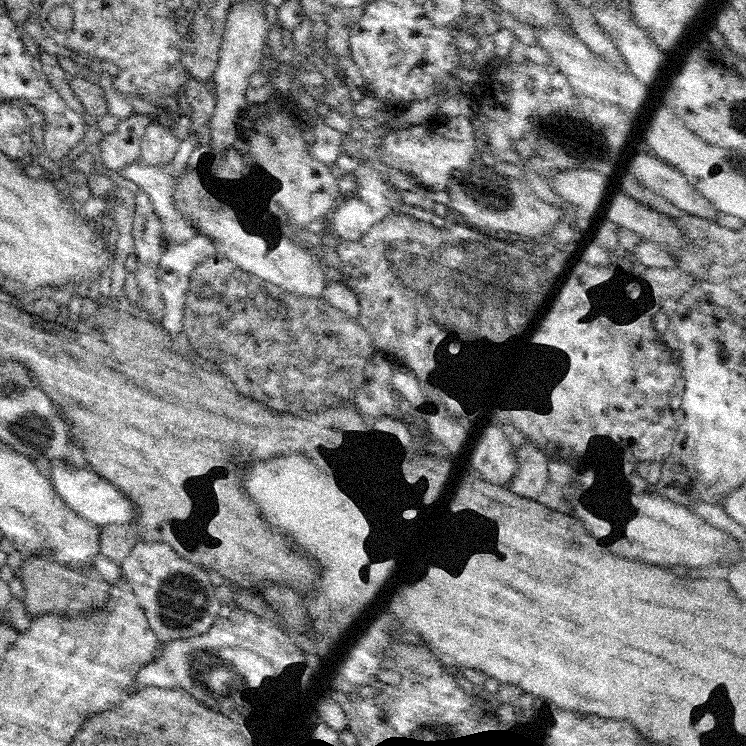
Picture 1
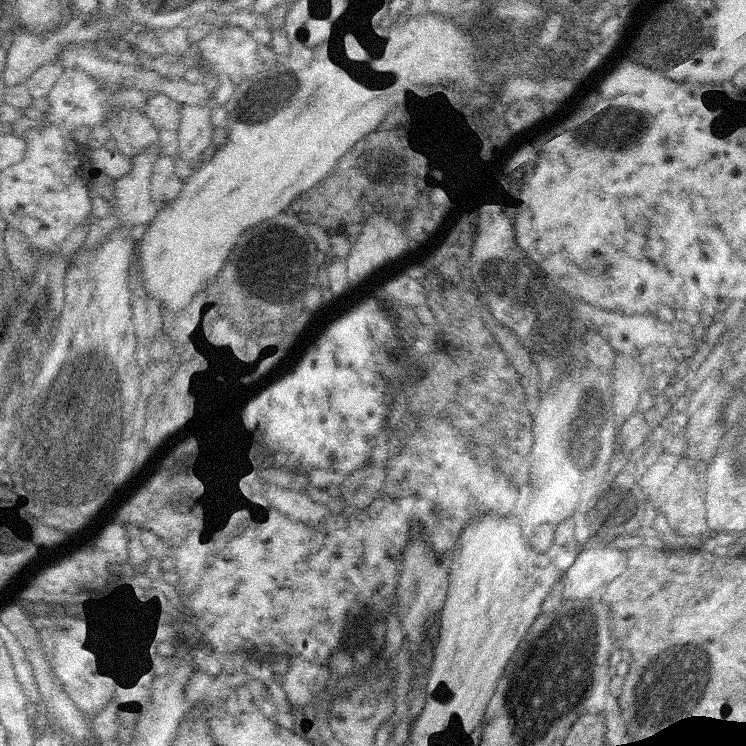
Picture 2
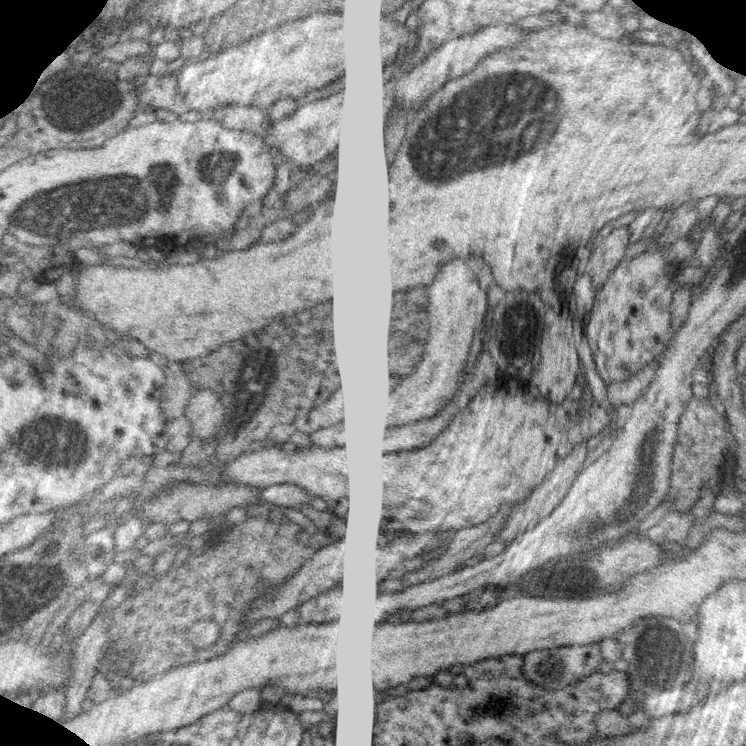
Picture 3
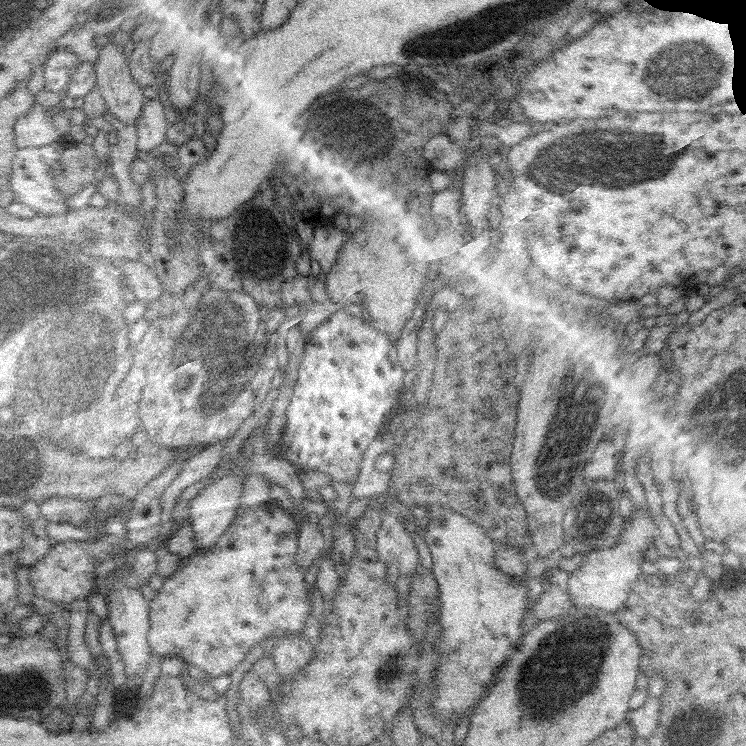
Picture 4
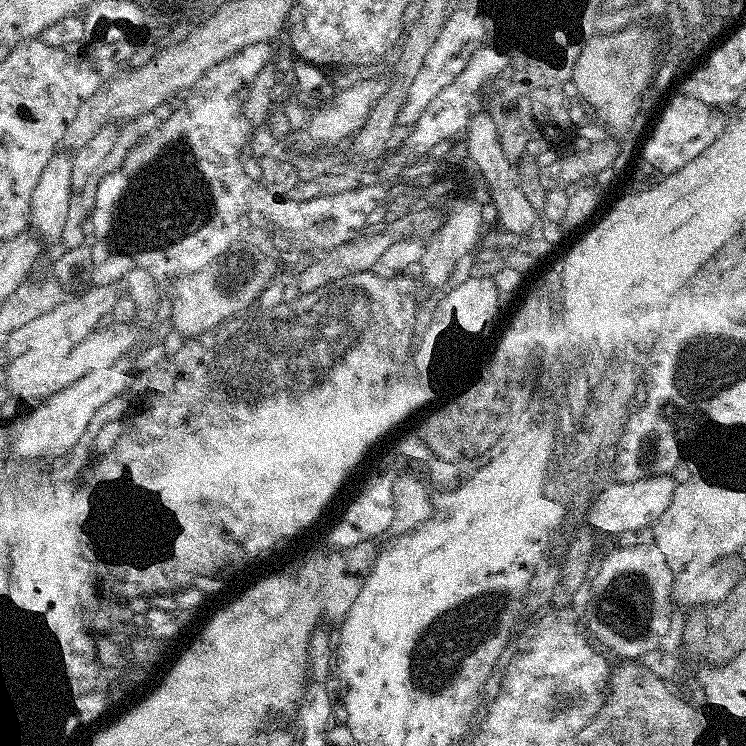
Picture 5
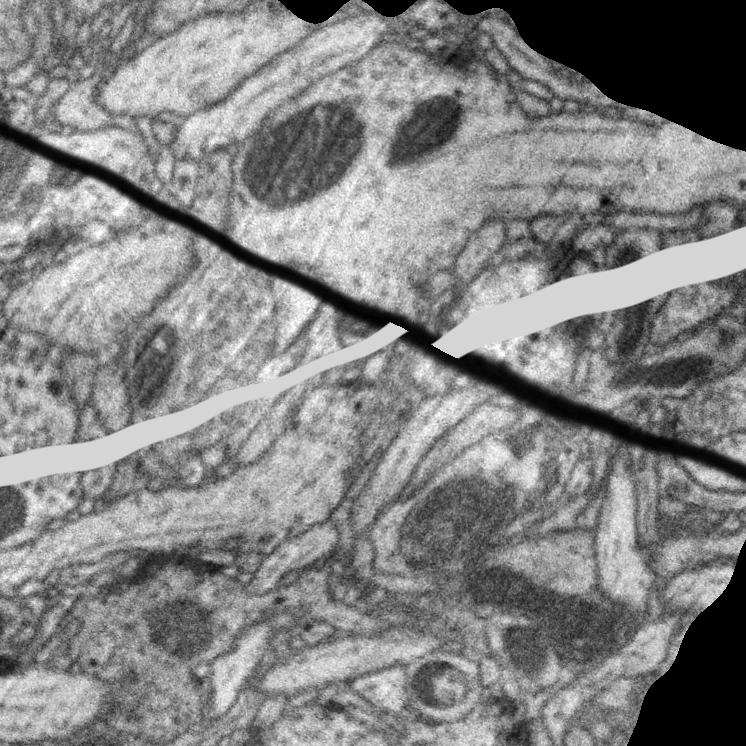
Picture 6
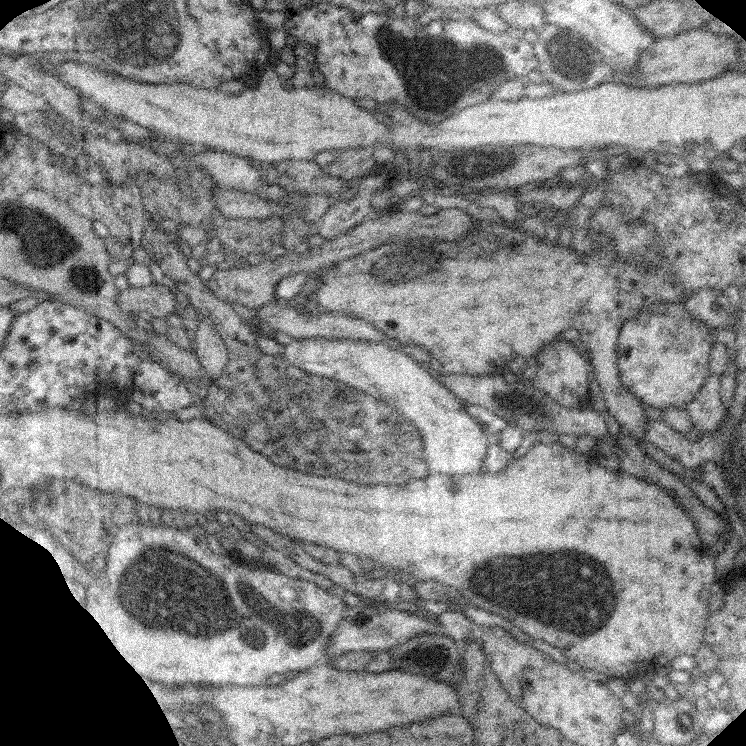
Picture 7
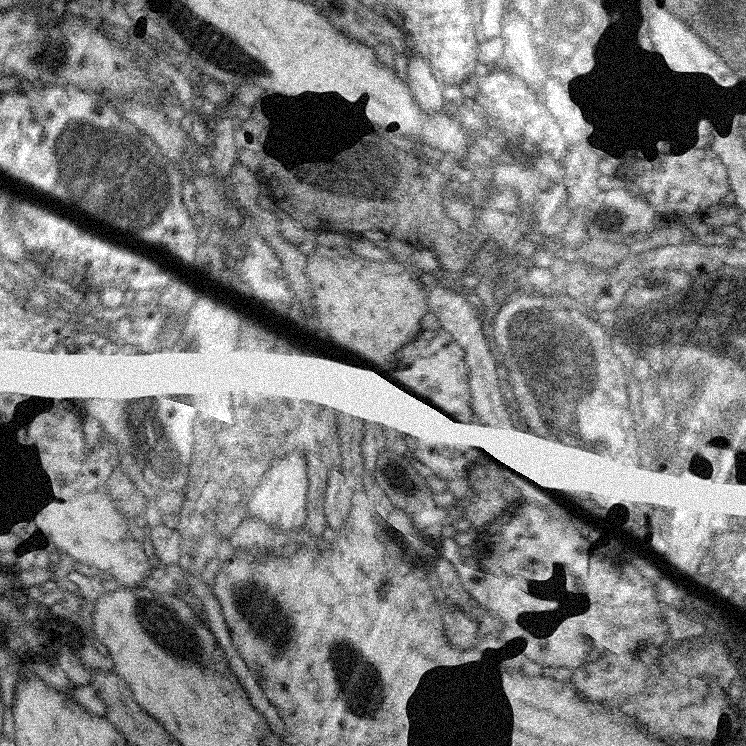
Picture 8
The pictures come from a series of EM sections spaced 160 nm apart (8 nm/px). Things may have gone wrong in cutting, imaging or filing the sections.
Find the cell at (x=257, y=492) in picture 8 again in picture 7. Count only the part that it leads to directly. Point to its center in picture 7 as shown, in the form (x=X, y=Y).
(x=456, y=447)

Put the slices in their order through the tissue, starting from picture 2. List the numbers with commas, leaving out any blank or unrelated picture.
2, 4, 8, 6, 3, 7, 5, 1

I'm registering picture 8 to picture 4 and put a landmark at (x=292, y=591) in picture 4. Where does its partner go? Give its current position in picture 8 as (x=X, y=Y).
(x=454, y=585)

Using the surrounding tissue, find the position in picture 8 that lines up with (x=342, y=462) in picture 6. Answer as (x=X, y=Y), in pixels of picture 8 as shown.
(x=417, y=358)

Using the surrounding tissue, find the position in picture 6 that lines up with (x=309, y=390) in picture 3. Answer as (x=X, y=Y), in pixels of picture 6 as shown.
(x=203, y=390)

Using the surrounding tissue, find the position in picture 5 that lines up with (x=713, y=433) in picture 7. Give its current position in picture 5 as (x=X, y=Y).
(x=252, y=631)

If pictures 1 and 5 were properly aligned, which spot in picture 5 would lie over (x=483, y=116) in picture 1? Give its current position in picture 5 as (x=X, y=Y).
(x=241, y=191)

